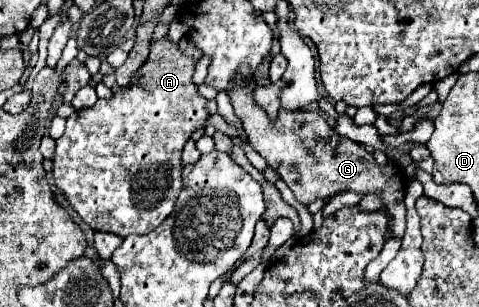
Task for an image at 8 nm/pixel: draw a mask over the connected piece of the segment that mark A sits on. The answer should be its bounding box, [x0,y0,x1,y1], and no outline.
[52,36,208,238]

